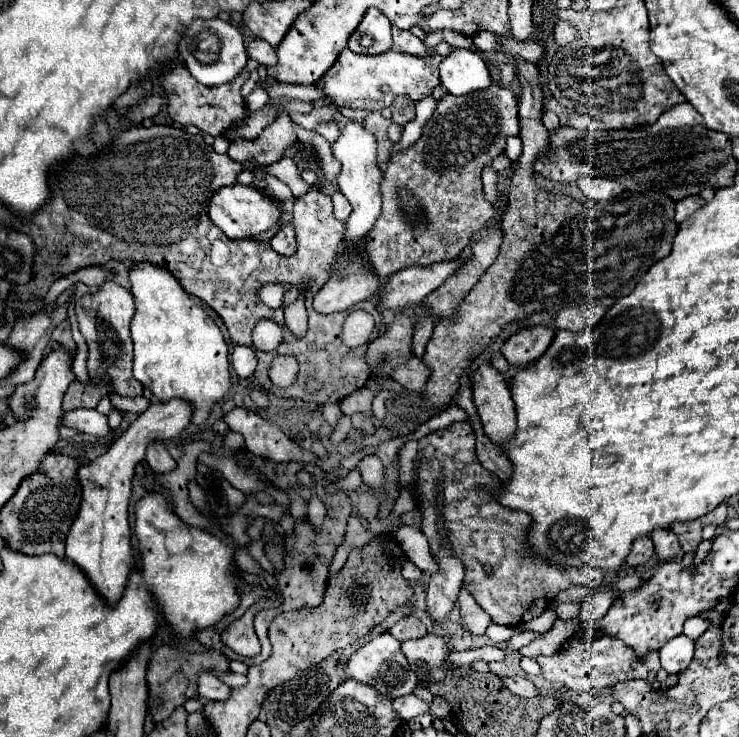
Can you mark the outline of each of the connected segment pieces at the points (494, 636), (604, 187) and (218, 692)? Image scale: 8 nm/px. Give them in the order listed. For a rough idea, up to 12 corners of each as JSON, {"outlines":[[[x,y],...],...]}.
{"outlines":[[[489,624],[487,636],[503,646],[513,634],[511,626]],[[583,176],[577,186],[591,200],[611,200],[623,186],[615,180]],[[209,672],[197,676],[201,700],[225,700],[229,686]]]}

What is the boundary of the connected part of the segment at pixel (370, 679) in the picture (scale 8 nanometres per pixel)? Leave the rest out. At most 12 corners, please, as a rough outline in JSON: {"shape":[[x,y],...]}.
{"shape":[[389,632],[351,654],[347,678],[391,700],[419,682]]}

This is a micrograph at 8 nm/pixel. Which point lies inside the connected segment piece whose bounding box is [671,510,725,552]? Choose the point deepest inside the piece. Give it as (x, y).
(689, 534)

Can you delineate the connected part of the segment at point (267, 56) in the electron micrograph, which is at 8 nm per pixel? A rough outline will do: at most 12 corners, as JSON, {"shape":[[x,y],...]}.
{"shape":[[265,40],[247,44],[249,58],[271,66],[277,62],[275,48]]}

